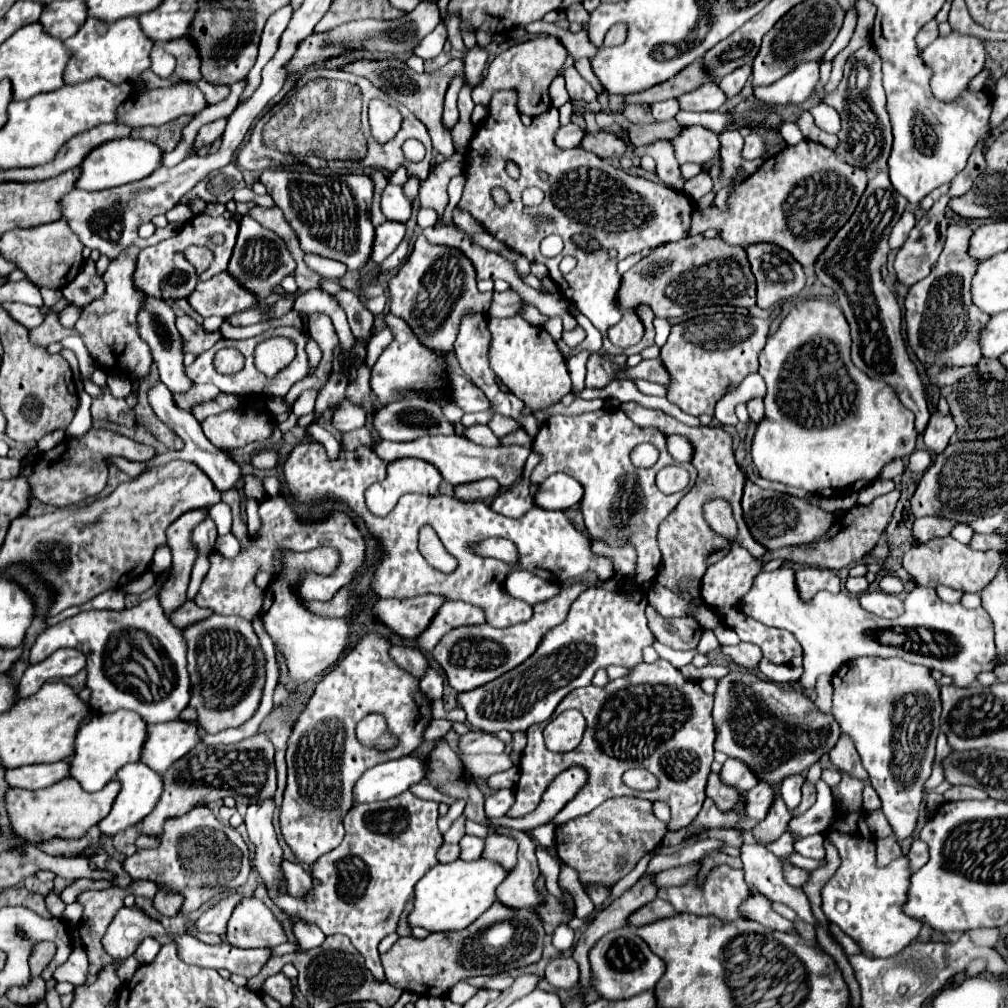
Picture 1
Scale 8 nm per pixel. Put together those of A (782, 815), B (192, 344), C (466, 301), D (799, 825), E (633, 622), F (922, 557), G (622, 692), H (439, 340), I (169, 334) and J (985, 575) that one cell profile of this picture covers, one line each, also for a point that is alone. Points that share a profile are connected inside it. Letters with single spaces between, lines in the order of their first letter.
A
B
C H
D
E
F J
G
I

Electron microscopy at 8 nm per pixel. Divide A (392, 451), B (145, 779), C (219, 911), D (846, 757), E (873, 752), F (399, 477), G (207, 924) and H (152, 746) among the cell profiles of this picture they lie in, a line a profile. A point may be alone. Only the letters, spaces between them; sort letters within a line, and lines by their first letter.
A
B
C G
D
E
F
H

